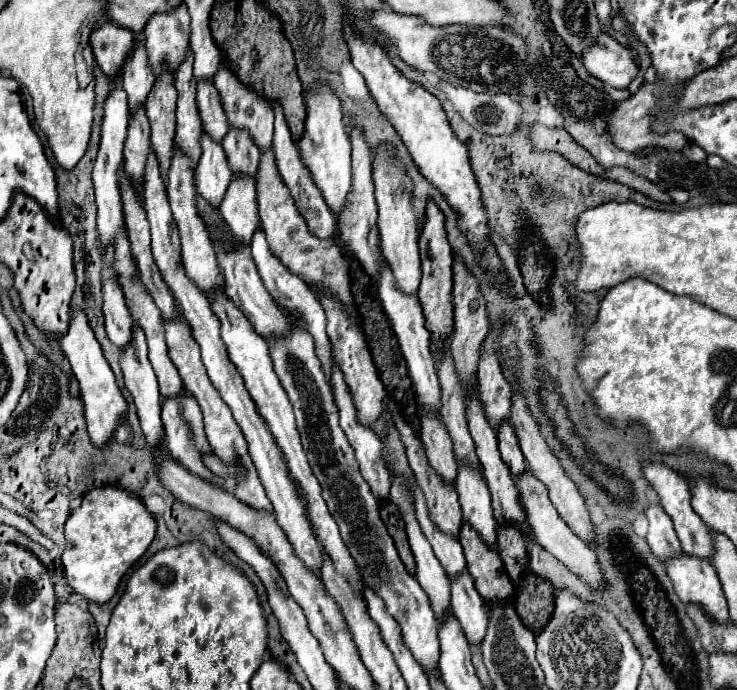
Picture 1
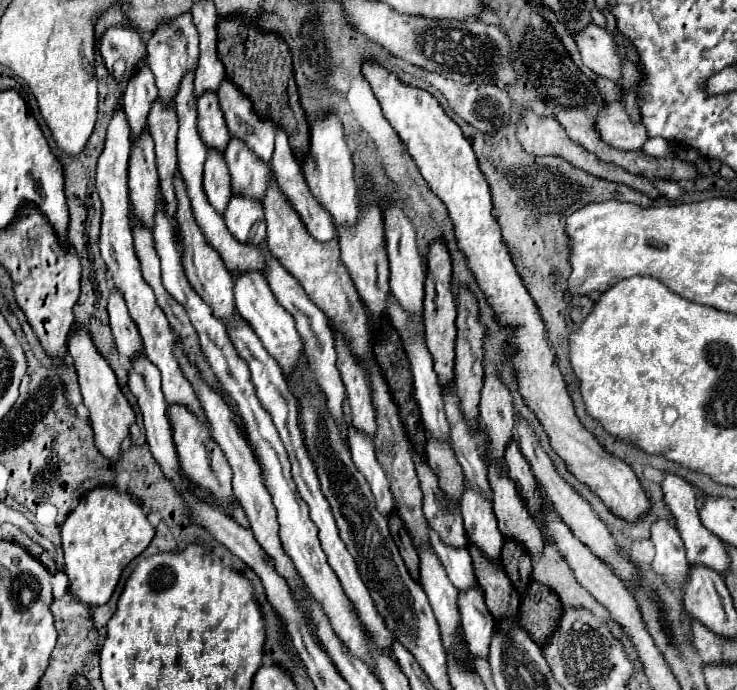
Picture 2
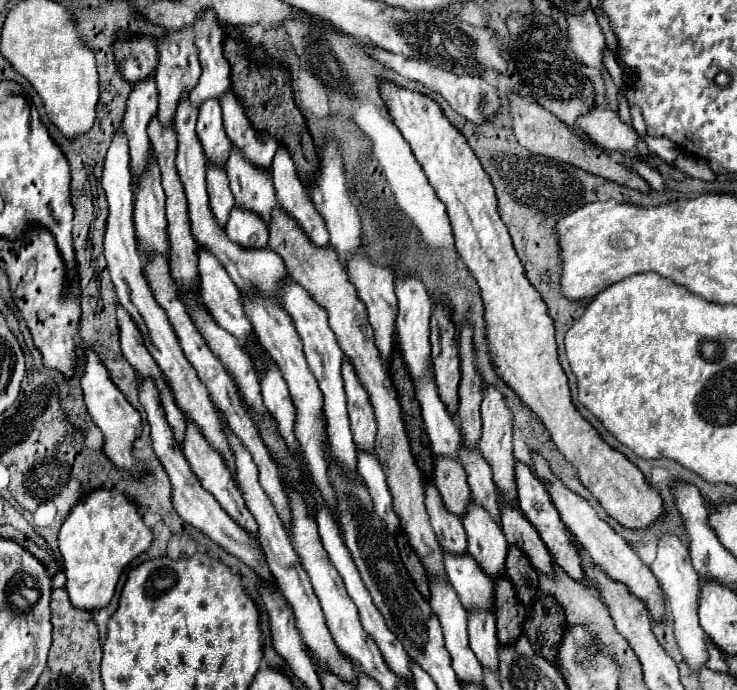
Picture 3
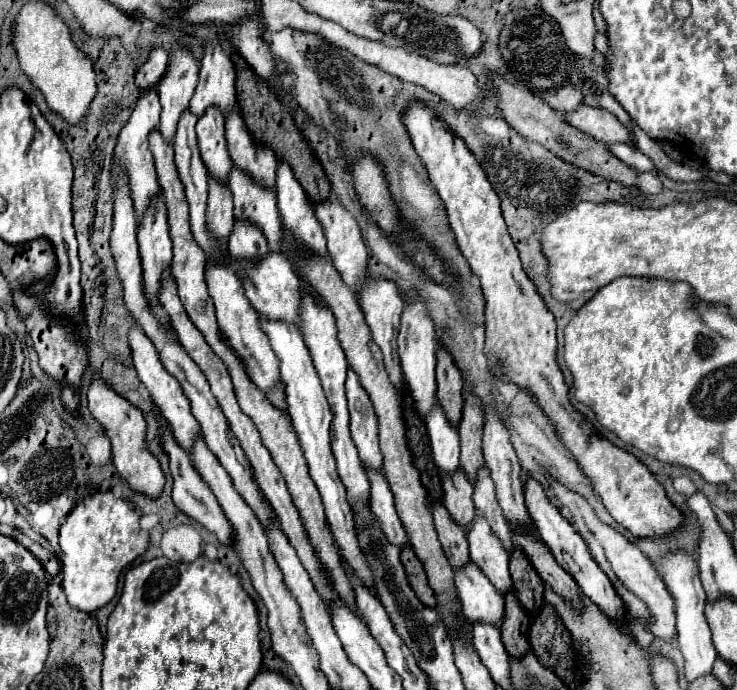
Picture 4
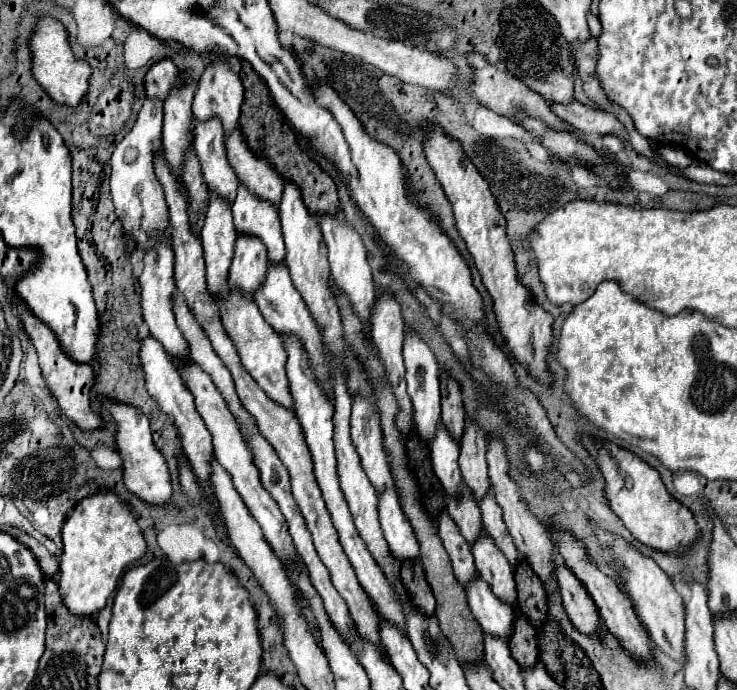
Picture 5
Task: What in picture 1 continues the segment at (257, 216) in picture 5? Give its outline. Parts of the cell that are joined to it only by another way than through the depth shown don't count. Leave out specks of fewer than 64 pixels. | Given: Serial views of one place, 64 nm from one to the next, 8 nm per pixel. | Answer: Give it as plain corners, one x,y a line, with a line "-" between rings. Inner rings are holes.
228,128
222,140
222,148
226,152
228,164
234,174
244,172
244,174
250,174
252,178
256,176
260,150
256,148
256,144
252,144
252,136
248,136
246,132
240,132
240,128

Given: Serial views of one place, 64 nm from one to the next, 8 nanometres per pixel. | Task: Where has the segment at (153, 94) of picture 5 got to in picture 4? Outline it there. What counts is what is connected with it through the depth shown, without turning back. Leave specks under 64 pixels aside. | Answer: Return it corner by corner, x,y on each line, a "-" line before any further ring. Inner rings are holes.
152,48
148,54
148,60
136,70
134,82
140,88
152,88
154,84
158,84
158,80
162,78
164,70
168,64
168,52
164,48

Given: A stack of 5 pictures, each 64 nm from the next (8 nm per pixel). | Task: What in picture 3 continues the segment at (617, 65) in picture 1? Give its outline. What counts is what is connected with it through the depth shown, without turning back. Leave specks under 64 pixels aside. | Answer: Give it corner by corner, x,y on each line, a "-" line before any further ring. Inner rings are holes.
588,8
582,16
566,16
566,18
568,18
568,34
574,54
586,66
592,66
602,72
606,68
604,66
606,38
602,34
600,24
596,22
596,16

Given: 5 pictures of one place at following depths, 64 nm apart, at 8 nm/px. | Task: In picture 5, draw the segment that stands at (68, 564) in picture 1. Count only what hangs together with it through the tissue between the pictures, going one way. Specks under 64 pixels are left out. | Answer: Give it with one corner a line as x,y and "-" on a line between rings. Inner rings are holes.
116,494
86,496
66,518
62,526
62,558
60,558
60,594
68,610
74,614
96,614
118,586
124,568
146,552
146,542
136,516

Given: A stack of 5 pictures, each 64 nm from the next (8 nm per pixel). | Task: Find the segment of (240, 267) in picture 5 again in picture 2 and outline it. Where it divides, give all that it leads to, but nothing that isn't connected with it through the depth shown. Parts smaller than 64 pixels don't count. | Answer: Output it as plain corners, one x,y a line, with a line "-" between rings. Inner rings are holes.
230,196
228,208
224,212
224,220
232,236
248,246
256,246
266,238
266,222
260,204
252,204
252,200
244,200
244,196

